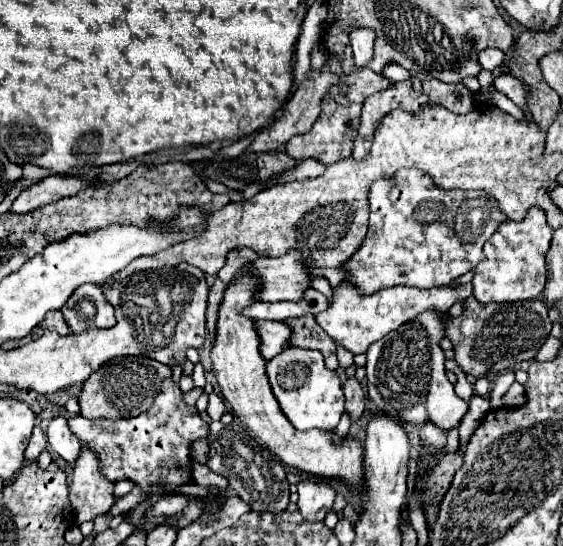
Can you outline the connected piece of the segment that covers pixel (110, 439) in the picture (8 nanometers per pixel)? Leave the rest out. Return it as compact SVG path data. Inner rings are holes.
M164 380L162 392L156 396L150 410L142 412L142 416L130 420L90 420L82 414L76 414L68 420L70 430L80 438L80 442L100 456L100 468L104 476L112 482L118 480L132 480L150 492L148 500L138 504L134 510L128 512L128 520L138 524L140 530L152 530L158 524L170 524L174 528L184 528L194 522L200 514L204 504L194 502L190 504L184 514L176 516L174 520L156 520L150 524L142 524L142 516L146 508L150 508L162 494L172 492L172 488L186 484L192 478L192 464L190 464L190 444L196 438L204 438L208 434L208 424L200 418L196 408L190 408L182 400L180 386L172 380ZM156 486L168 486L166 490L158 490Z

